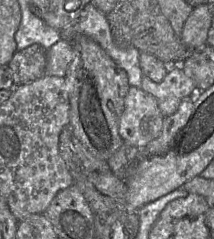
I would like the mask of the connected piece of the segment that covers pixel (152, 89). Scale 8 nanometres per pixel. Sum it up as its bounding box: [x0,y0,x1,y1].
[141,65,197,117]

